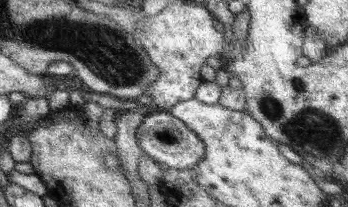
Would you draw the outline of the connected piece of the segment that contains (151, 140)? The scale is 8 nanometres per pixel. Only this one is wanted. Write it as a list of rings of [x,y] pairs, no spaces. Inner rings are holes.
[[[168,111],[149,113],[136,129],[136,135],[137,144],[139,144],[143,154],[155,160],[163,169],[187,170],[195,168],[205,157],[203,140]]]

